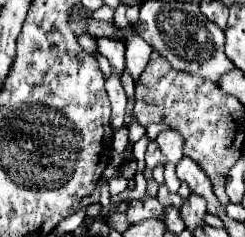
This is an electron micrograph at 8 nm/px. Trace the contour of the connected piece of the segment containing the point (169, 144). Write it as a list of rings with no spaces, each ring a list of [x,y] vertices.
[[[165,130],[157,136],[155,140],[161,148],[161,152],[165,154],[165,158],[171,162],[171,164],[177,164],[181,158],[183,158],[183,138],[179,132],[173,132],[173,130]]]

